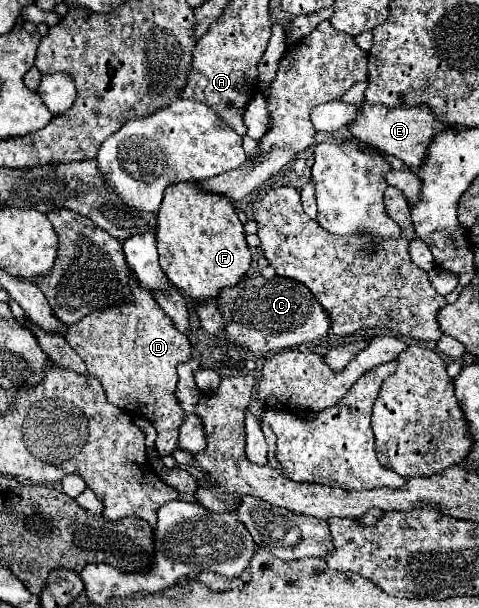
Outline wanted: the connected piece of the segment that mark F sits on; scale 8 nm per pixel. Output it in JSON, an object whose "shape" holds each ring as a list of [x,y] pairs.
{"shape":[[[194,182],[174,184],[166,190],[158,212],[156,246],[166,278],[198,304],[218,298],[226,286],[236,286],[252,260],[234,204],[224,196],[202,192]]]}

